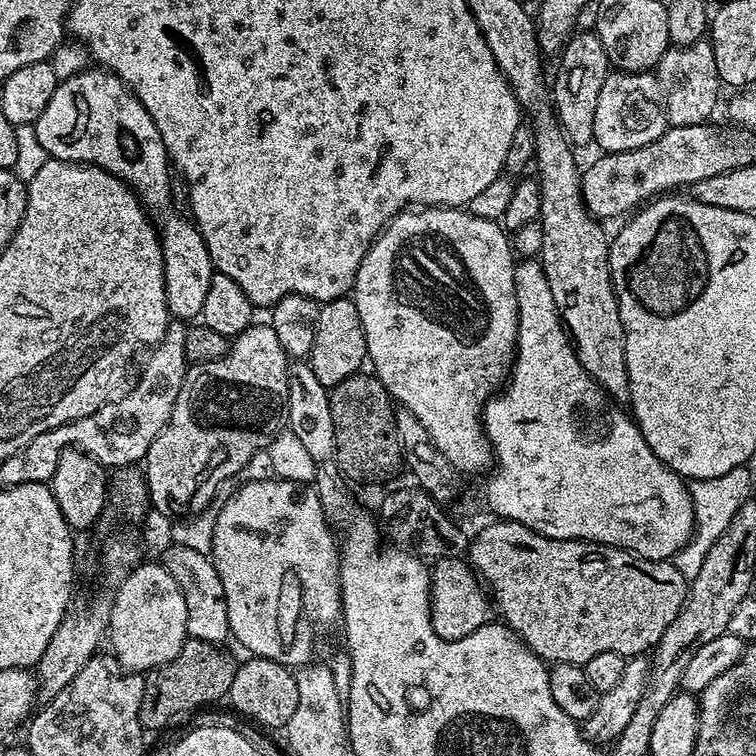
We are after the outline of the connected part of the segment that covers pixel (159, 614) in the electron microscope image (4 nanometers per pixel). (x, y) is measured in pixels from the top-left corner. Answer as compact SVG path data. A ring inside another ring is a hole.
M141 562L132 569L111 597L112 613L107 635L116 660L130 672L147 674L174 659L189 638L186 626L186 598L178 590L178 582L170 578L163 563Z

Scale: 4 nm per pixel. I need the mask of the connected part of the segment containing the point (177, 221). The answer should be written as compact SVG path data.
M168 216L159 221L158 231L164 255L164 285L169 313L175 319L191 321L191 316L199 317L202 302L206 302L206 290L210 290L210 278L214 271L210 250L199 228L188 216Z

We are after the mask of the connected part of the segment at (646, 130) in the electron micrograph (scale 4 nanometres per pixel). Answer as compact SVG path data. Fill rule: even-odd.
M609 71L602 91L598 93L598 107L594 109L594 134L592 139L601 153L634 150L654 142L669 128L664 109L662 86L652 72Z

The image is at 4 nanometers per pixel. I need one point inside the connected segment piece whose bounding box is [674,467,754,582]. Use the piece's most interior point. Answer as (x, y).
(716, 501)

